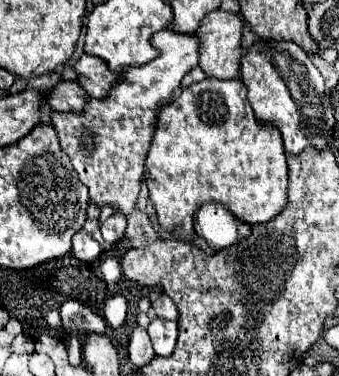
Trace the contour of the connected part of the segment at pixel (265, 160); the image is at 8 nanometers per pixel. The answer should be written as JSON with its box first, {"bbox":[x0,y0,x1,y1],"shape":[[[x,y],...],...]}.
{"bbox":[145,78,287,238],"shape":[[[205,78],[185,88],[177,100],[167,104],[159,114],[157,132],[145,162],[145,182],[157,212],[159,226],[179,238],[195,236],[193,216],[205,202],[223,204],[239,220],[251,226],[275,218],[287,206],[287,172],[281,134],[277,128],[259,126],[247,100],[247,88],[239,78]]]}

